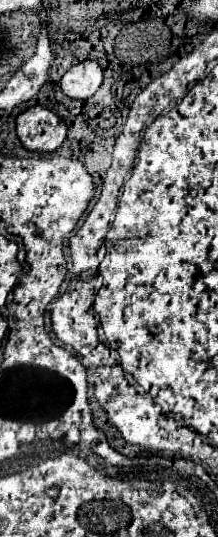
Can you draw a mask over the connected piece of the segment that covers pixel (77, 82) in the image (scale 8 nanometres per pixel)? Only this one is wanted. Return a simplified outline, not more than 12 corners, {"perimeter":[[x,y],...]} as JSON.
{"perimeter":[[96,61],[68,69],[60,89],[70,99],[90,99],[102,85]]}

